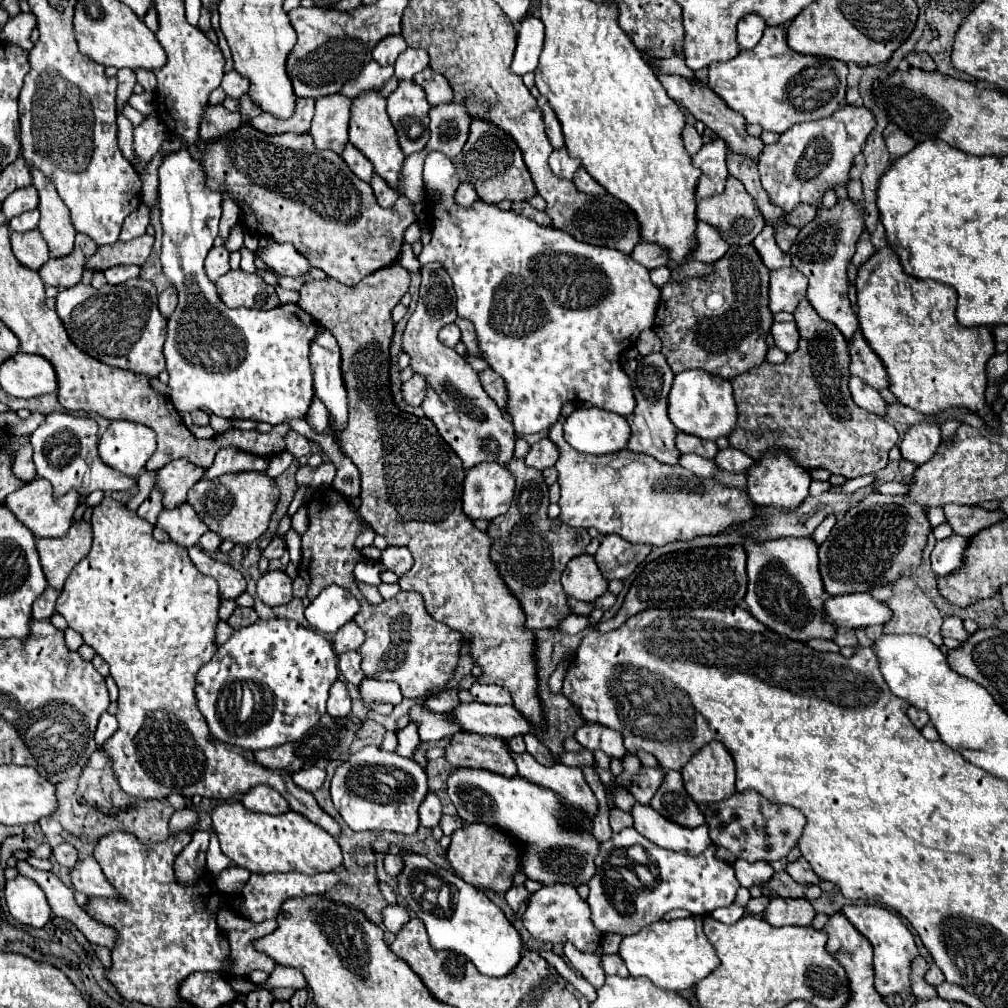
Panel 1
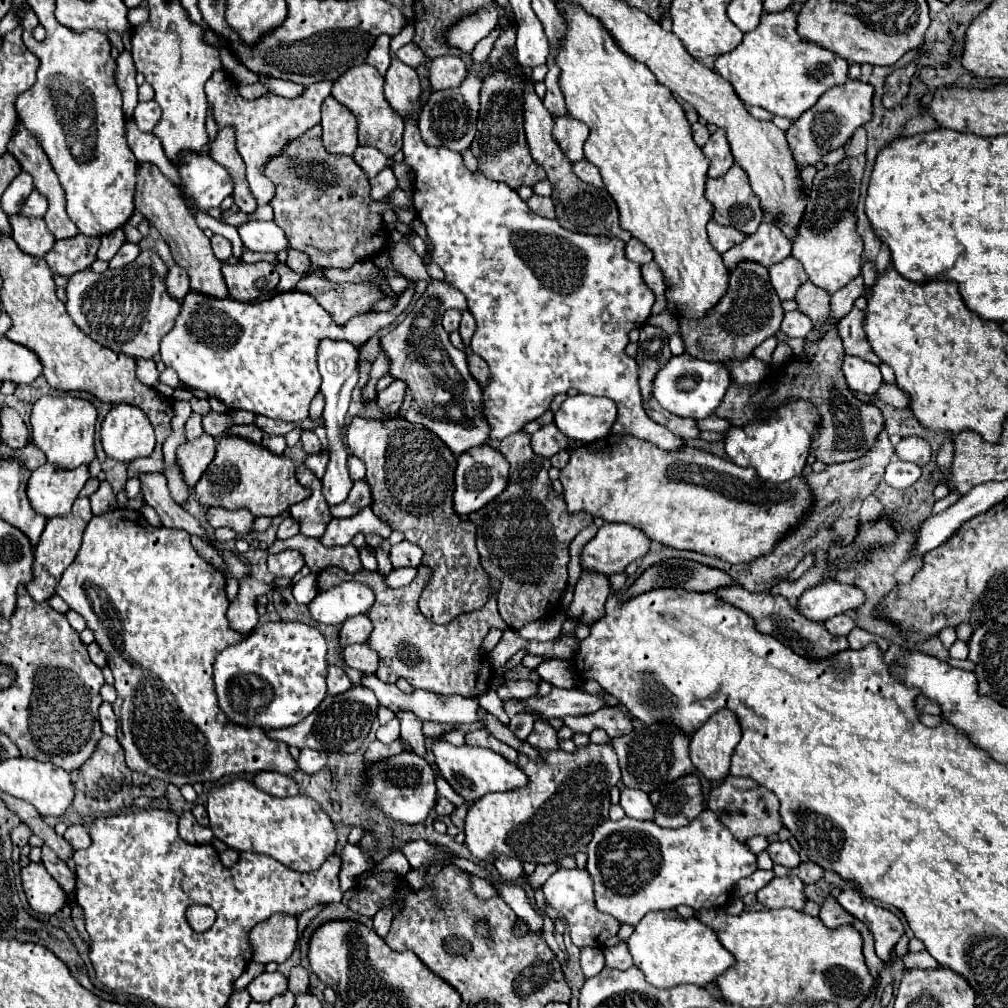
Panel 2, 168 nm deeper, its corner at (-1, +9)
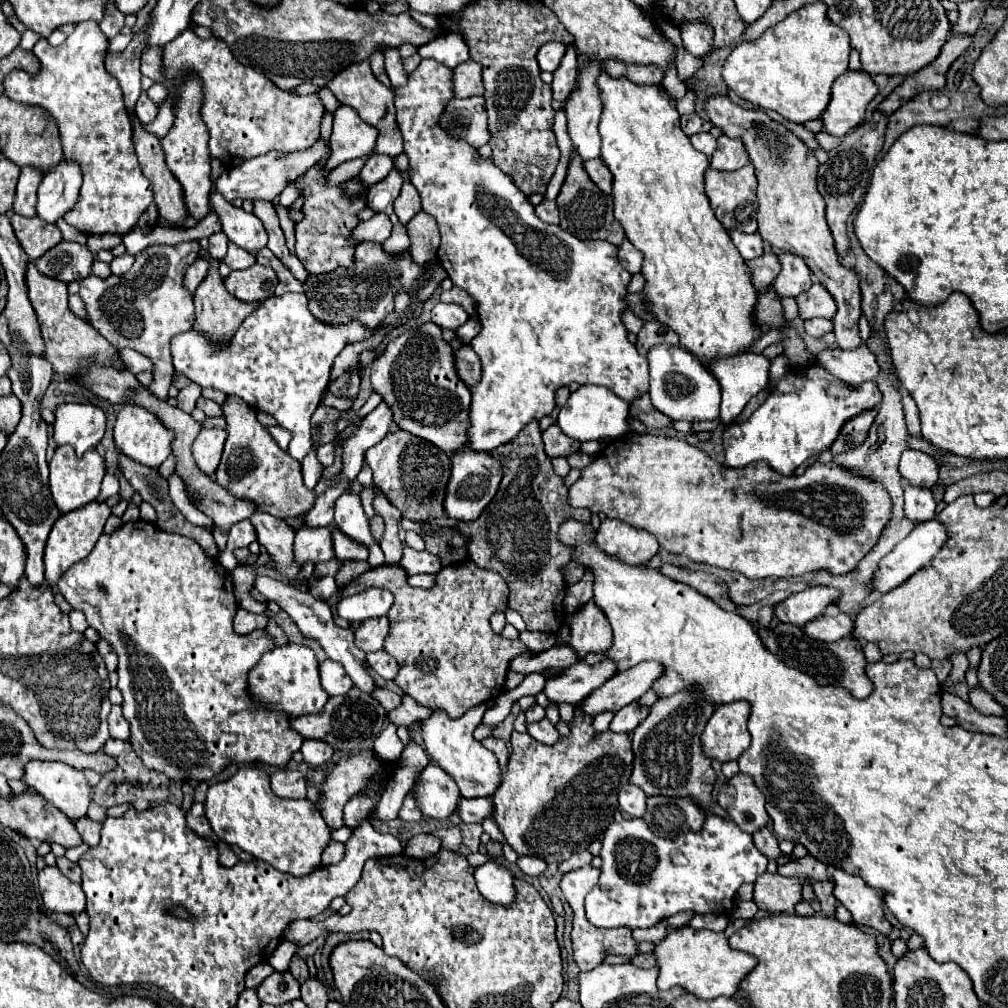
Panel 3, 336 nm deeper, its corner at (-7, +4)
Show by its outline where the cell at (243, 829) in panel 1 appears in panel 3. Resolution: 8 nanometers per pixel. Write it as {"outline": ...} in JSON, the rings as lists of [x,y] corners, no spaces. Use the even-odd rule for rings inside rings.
{"outline":[[[241,767],[231,779],[211,785],[207,791],[207,799],[205,799],[205,815],[207,815],[215,835],[221,841],[225,841],[229,845],[237,845],[243,851],[247,851],[249,855],[253,855],[255,859],[267,861],[275,869],[281,869],[285,873],[293,873],[299,877],[305,873],[311,873],[317,865],[321,865],[321,853],[331,839],[329,827],[325,825],[325,821],[321,821],[321,813],[317,813],[317,807],[309,799],[277,797],[271,791],[269,775],[257,767]]]}

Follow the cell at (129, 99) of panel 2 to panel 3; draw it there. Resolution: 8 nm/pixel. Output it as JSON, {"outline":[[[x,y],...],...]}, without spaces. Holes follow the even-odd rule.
{"outline":[[[141,29],[141,33],[129,43],[129,47],[123,53],[109,51],[107,59],[105,59],[107,71],[119,81],[119,85],[123,89],[125,107],[131,115],[133,115],[135,99],[141,95],[139,57],[141,57],[141,51],[143,51],[143,43],[145,43],[145,31]]]}

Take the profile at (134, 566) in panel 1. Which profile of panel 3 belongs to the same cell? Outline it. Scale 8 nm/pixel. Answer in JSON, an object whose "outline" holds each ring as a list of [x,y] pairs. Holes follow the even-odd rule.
{"outline":[[[149,521],[121,525],[111,535],[103,535],[91,555],[71,565],[57,583],[59,593],[73,609],[85,613],[87,623],[107,639],[119,655],[119,685],[123,693],[123,715],[131,723],[131,745],[149,769],[165,773],[175,781],[205,781],[223,771],[229,763],[263,761],[285,767],[293,751],[301,749],[301,735],[291,727],[291,719],[281,711],[259,711],[249,695],[249,671],[261,655],[275,649],[267,631],[237,635],[233,618],[238,605],[231,573],[207,557],[189,537],[165,533]]]}

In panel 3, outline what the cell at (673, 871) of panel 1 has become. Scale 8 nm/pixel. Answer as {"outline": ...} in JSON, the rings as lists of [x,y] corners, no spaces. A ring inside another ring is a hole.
{"outline":[[[707,817],[699,833],[683,833],[675,839],[657,837],[641,819],[627,819],[621,823],[611,823],[603,837],[601,849],[601,877],[597,887],[585,897],[585,913],[595,927],[615,929],[615,927],[653,927],[665,917],[681,911],[695,913],[731,913],[735,905],[735,893],[743,883],[753,883],[757,875],[765,873],[769,859],[753,845],[749,833],[737,829],[733,821],[721,817]]]}

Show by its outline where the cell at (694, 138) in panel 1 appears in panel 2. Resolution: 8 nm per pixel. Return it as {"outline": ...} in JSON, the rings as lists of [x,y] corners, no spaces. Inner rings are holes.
{"outline":[[[693,124],[691,126],[693,128],[693,140],[695,140],[695,144],[697,146],[703,146],[707,140],[709,140],[709,130],[707,130],[707,126],[703,126],[703,124]]]}

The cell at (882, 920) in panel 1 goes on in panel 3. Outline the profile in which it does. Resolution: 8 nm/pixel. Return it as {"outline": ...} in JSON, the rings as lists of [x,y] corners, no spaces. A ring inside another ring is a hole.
{"outline":[[[841,869],[835,871],[833,883],[837,901],[851,911],[857,925],[865,925],[889,935],[891,923],[883,915],[883,895],[879,889],[869,887],[857,873],[849,875]]]}

